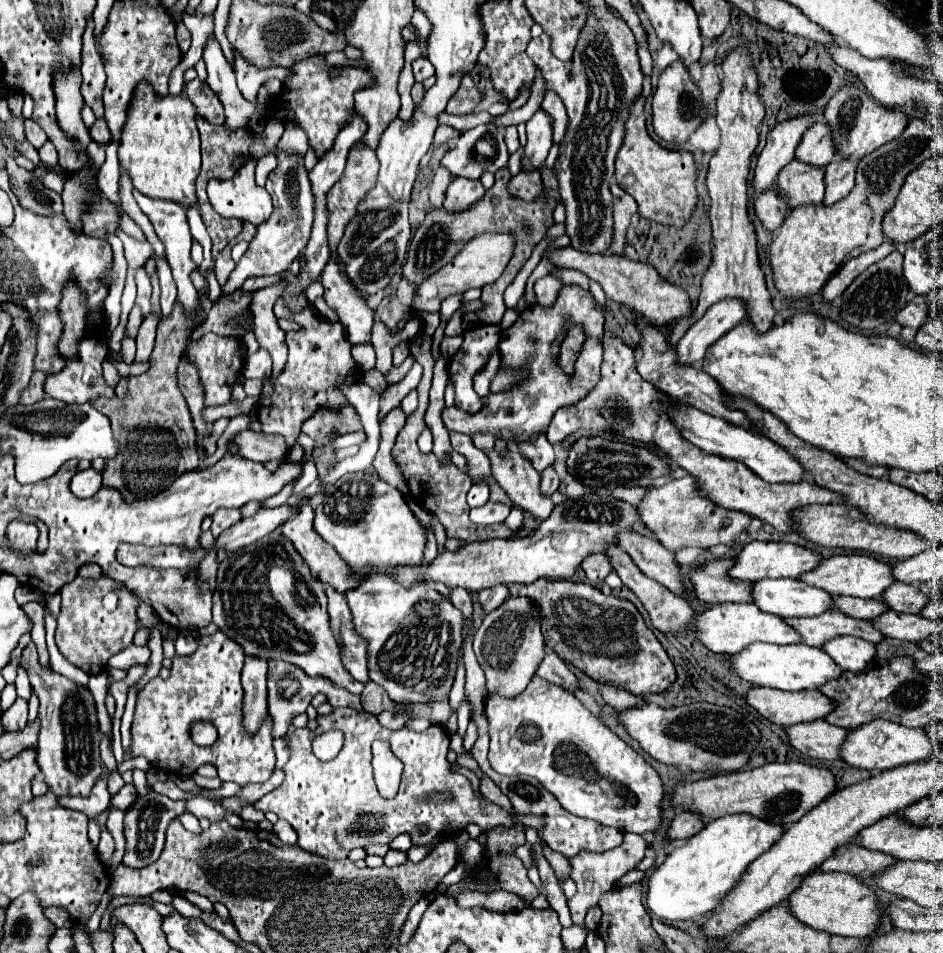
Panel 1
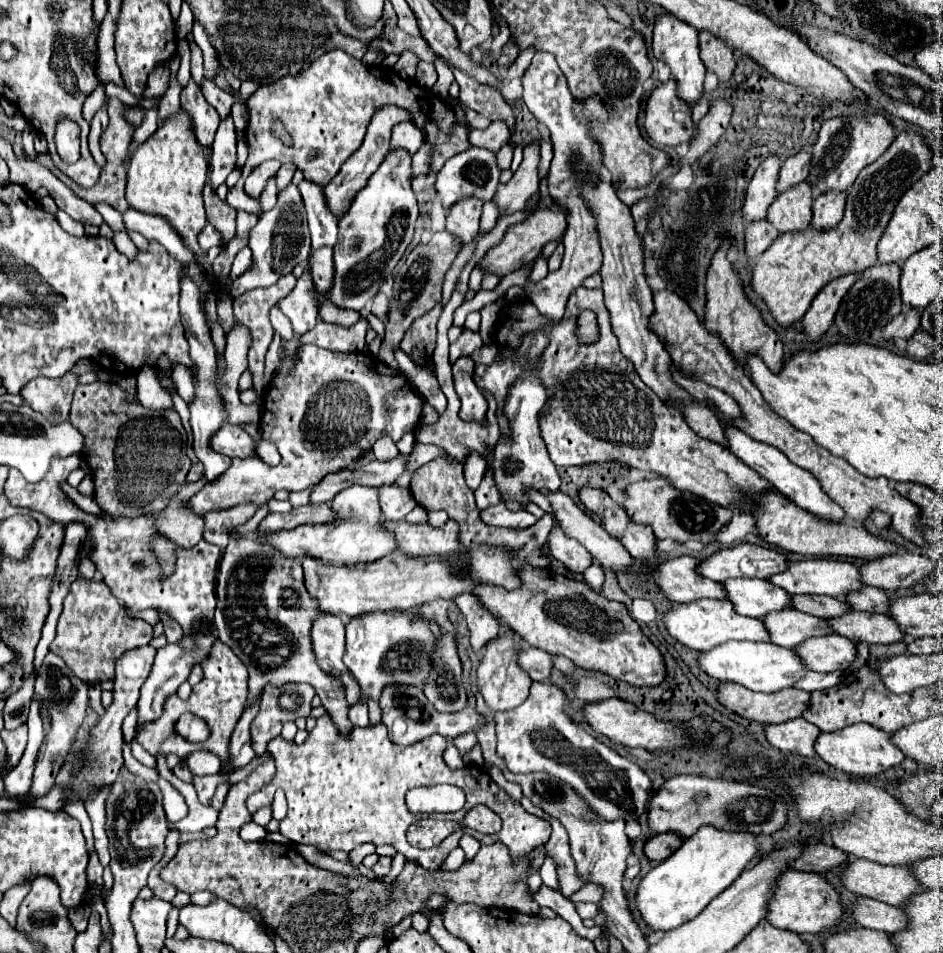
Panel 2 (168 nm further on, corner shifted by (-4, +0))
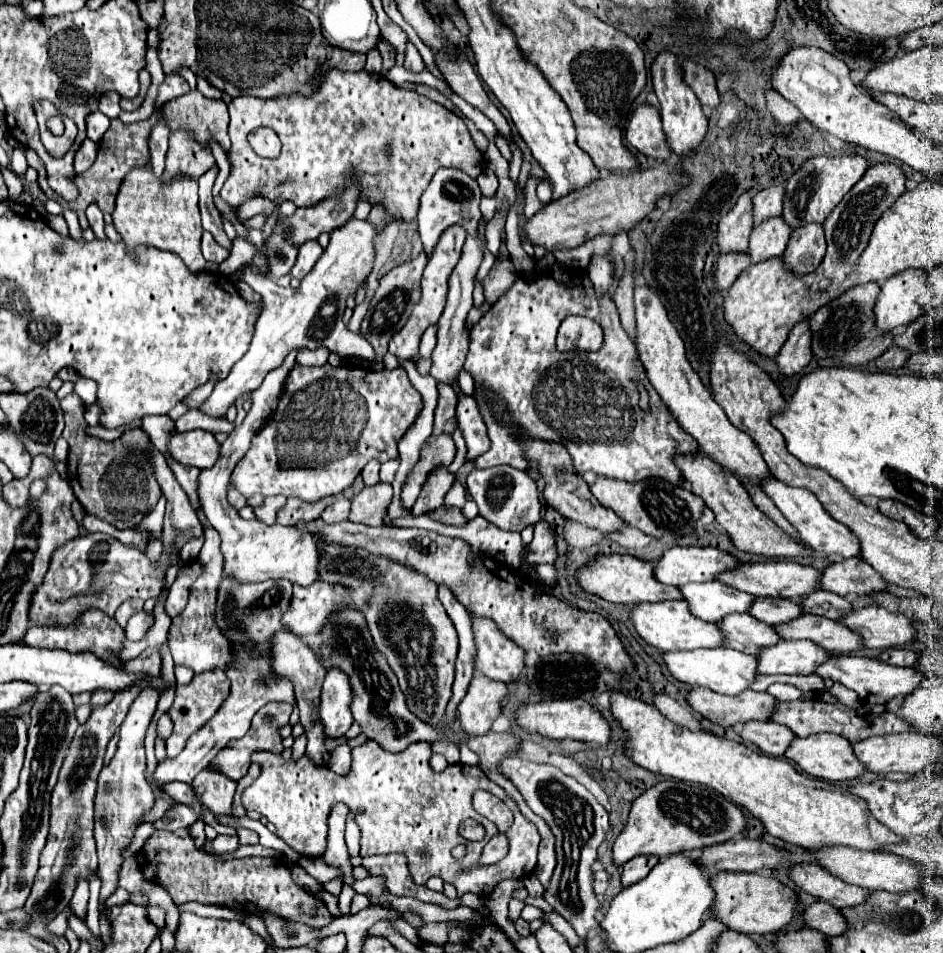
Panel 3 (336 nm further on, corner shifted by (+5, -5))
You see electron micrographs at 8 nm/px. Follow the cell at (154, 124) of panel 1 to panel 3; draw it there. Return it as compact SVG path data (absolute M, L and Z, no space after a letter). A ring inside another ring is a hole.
M152 165L134 167L120 185L112 217L114 227L128 249L136 245L152 245L162 251L176 253L190 271L204 269L206 259L200 253L202 225L198 211L198 181L194 177L184 175L162 181L154 175Z

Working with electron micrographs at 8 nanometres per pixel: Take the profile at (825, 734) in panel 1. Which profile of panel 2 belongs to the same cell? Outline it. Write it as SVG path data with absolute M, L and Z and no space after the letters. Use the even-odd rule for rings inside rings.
M793 718L781 724L765 726L765 736L771 746L781 750L783 754L801 754L801 756L817 756L813 744L819 736L819 728L809 724L803 718Z

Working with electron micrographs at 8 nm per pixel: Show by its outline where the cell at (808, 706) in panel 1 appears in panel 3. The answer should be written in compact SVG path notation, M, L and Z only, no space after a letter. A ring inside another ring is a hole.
M694 687L686 699L694 711L722 727L734 727L738 723L744 725L748 721L768 721L778 703L778 699L768 691L758 693L752 689L746 689L736 697L728 697L706 687Z

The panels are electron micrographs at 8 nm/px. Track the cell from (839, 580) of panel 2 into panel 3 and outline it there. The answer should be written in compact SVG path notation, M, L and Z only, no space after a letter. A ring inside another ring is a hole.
M766 561L766 563L744 563L734 573L726 573L718 577L726 585L740 589L744 593L752 593L754 597L784 597L784 599L804 599L810 593L820 589L822 573L808 565L798 565L794 561Z

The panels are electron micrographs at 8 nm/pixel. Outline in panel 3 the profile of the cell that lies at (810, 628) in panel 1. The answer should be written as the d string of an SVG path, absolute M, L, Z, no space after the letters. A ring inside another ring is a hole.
M736 613L732 617L724 617L720 627L726 633L726 647L750 655L756 655L782 639L772 625L758 621L750 613Z

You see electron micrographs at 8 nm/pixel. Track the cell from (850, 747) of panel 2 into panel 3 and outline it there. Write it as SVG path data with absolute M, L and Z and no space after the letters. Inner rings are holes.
M818 733L806 739L796 737L792 741L792 745L786 751L786 757L792 759L794 763L800 765L802 771L806 771L808 775L816 777L816 779L826 779L826 781L850 781L850 779L858 779L862 777L868 769L866 765L856 757L852 743L848 739L844 739L842 735L834 735L834 733Z

